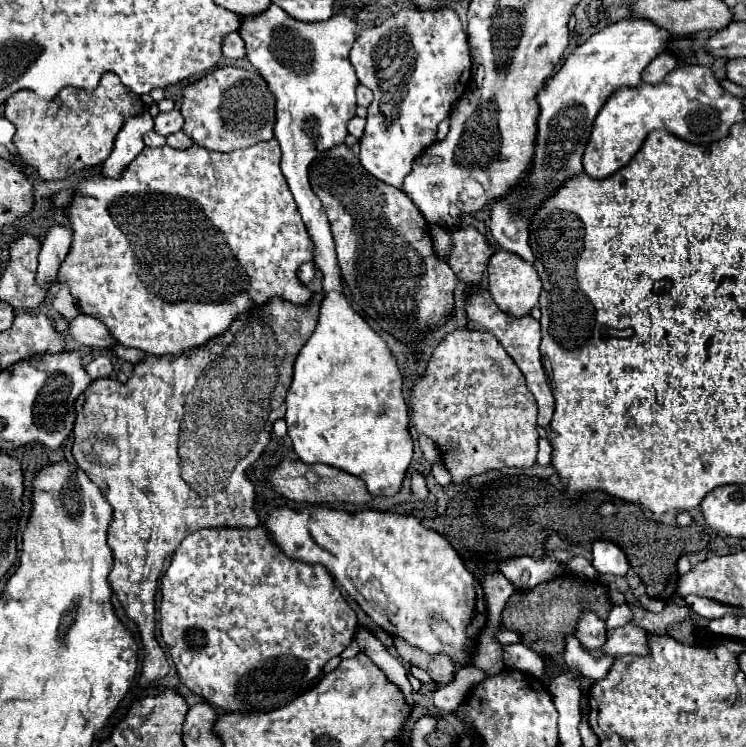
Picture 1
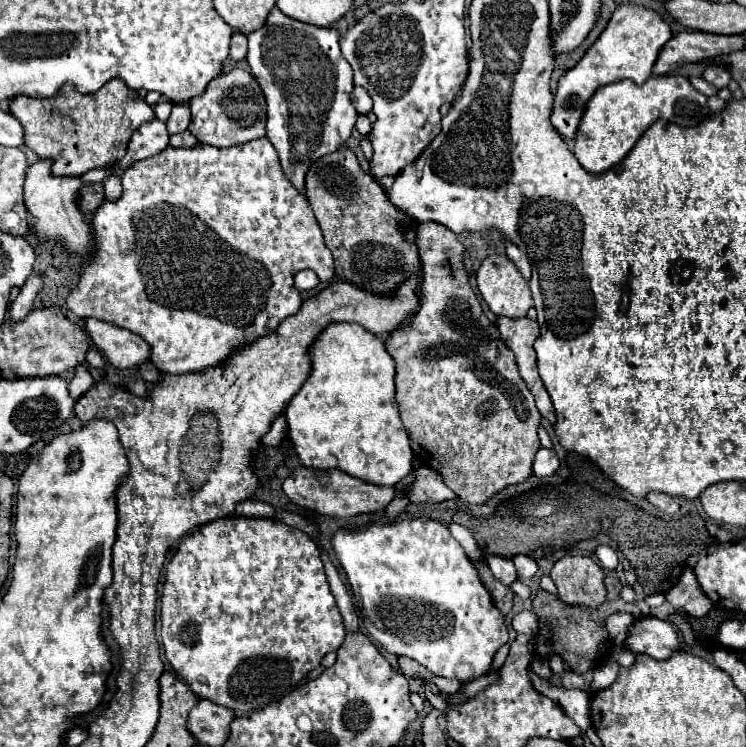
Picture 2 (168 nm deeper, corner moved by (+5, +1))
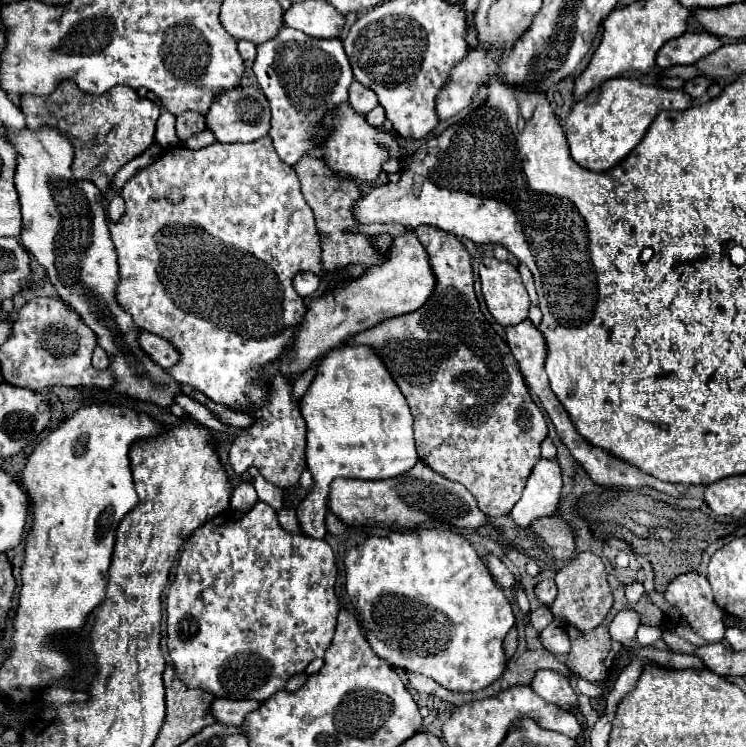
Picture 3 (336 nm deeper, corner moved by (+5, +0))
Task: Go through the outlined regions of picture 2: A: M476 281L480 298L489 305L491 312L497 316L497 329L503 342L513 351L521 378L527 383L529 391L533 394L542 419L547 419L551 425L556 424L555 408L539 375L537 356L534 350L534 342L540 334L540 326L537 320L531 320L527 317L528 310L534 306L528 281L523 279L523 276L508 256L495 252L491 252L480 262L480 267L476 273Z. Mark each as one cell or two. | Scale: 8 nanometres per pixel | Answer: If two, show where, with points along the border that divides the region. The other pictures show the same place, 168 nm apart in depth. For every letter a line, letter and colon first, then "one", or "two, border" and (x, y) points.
A: two, border (497, 317), (512, 318), (526, 317)

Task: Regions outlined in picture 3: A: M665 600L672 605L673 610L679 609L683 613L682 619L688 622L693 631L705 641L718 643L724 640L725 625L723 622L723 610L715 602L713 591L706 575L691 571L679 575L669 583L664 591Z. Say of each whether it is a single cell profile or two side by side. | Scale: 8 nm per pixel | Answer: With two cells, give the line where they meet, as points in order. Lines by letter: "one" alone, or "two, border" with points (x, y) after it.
A: one

